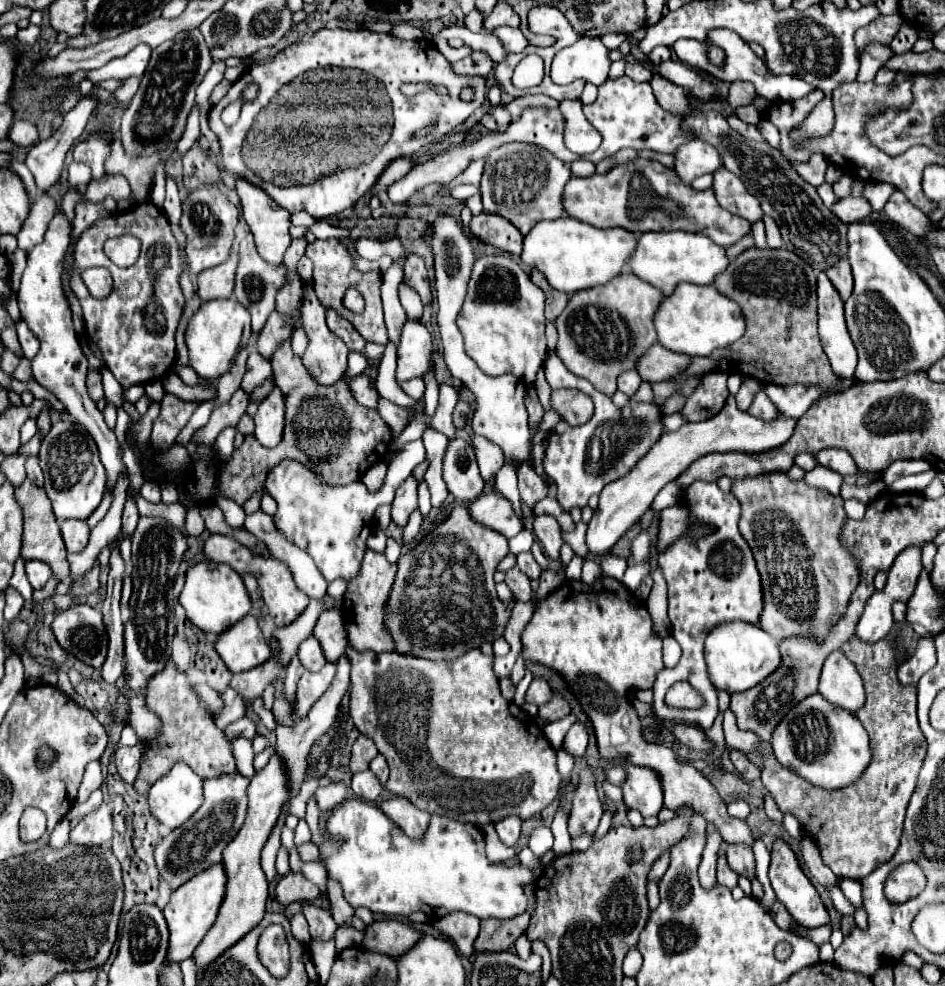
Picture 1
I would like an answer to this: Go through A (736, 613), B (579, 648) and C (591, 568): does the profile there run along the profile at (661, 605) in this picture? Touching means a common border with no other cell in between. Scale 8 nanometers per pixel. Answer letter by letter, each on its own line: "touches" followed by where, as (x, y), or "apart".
A: touches (667, 598)
B: touches (653, 621)
C: apart

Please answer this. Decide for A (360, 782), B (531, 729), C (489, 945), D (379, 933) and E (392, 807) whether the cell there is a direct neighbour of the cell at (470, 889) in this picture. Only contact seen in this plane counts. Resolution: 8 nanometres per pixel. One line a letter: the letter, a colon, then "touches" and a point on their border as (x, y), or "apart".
A: touches (363, 800)
B: touches (457, 820)
C: touches (501, 918)
D: touches (396, 917)
E: touches (402, 829)

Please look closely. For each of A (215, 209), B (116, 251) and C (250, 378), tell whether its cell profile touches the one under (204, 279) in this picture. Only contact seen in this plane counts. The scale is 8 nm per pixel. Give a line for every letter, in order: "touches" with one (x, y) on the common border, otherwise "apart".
A: touches (217, 265)
B: apart
C: apart

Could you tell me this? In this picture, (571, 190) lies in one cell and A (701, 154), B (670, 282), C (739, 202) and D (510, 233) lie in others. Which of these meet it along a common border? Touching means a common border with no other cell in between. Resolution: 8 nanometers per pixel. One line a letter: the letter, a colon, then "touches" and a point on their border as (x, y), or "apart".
A: touches (681, 178)
B: touches (687, 231)
C: touches (728, 209)
D: apart

